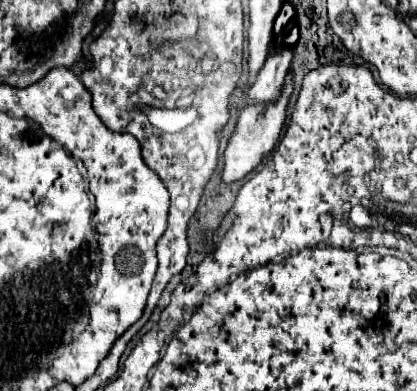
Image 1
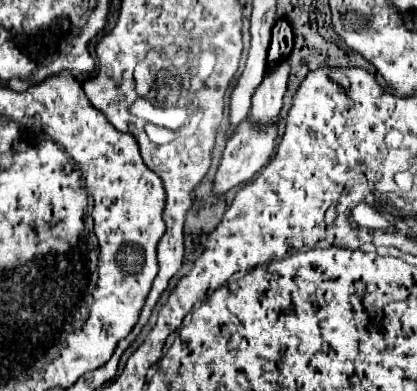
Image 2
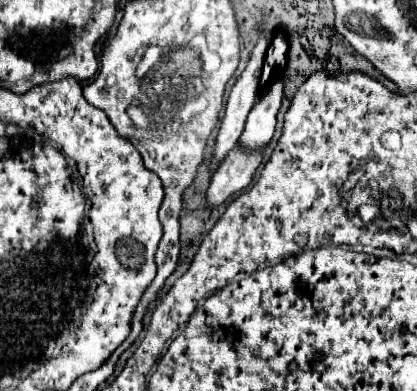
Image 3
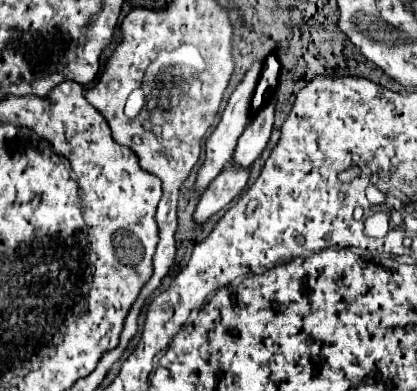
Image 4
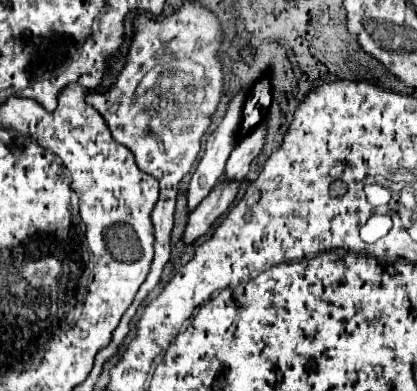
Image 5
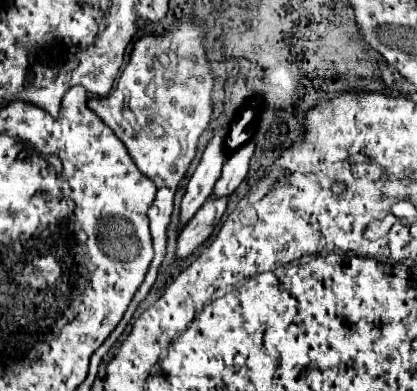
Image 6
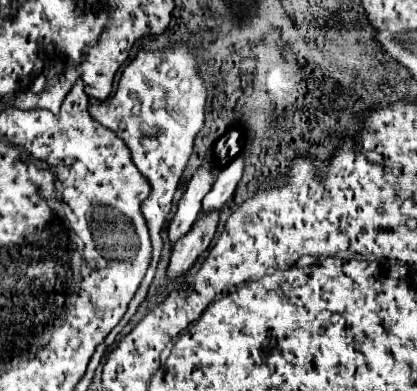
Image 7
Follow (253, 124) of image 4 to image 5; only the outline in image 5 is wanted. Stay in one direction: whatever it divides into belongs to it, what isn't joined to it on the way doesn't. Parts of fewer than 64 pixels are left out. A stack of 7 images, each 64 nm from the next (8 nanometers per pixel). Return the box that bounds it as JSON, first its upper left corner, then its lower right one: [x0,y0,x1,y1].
[226,120,266,180]

